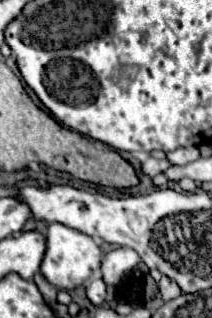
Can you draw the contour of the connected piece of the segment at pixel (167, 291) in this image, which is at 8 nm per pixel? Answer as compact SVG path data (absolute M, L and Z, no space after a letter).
M161 276L161 280L159 280L159 294L167 302L167 300L177 298L181 294L181 288L173 280L169 280L167 276Z

